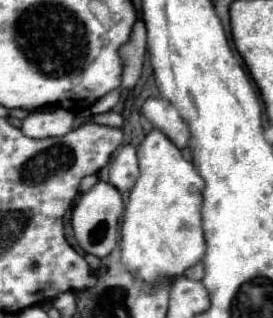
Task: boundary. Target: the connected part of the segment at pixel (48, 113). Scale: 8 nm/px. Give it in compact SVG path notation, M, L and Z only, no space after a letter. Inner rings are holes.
M64 108L56 110L40 110L30 112L22 120L22 132L28 138L54 138L54 136L66 136L72 130L74 114Z

